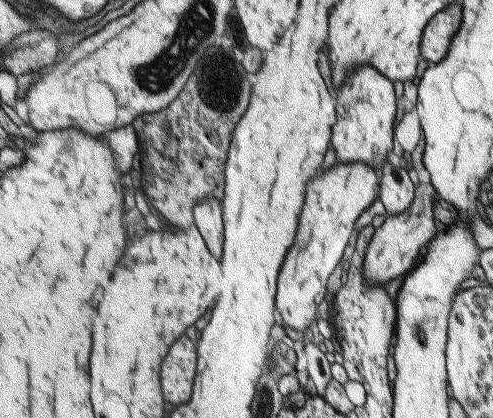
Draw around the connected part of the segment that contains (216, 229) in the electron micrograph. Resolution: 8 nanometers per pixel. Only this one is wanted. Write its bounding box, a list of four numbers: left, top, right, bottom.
[192,195,223,261]

